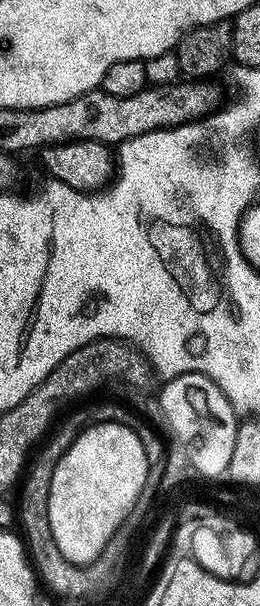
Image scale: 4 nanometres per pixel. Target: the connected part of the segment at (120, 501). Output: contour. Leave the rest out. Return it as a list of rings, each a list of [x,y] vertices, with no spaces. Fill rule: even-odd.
[[[97,421],[81,431],[78,439],[62,455],[62,459],[54,467],[52,482],[48,488],[48,518],[50,531],[54,535],[54,543],[58,543],[58,551],[70,563],[90,565],[101,560],[101,553],[107,540],[114,535],[119,525],[127,517],[138,499],[144,485],[148,484],[148,460],[142,447],[142,439],[130,427],[122,427],[122,423]]]

